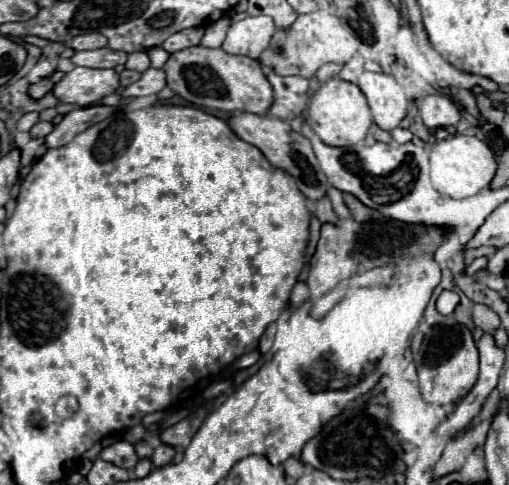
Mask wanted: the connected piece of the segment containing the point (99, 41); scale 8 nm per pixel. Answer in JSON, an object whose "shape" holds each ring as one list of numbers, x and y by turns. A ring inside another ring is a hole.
{"shape":[[91,32,91,34,83,34,83,36,75,36,69,46,79,52,79,50,95,50,95,48,105,48,107,46,107,38,99,32]]}

